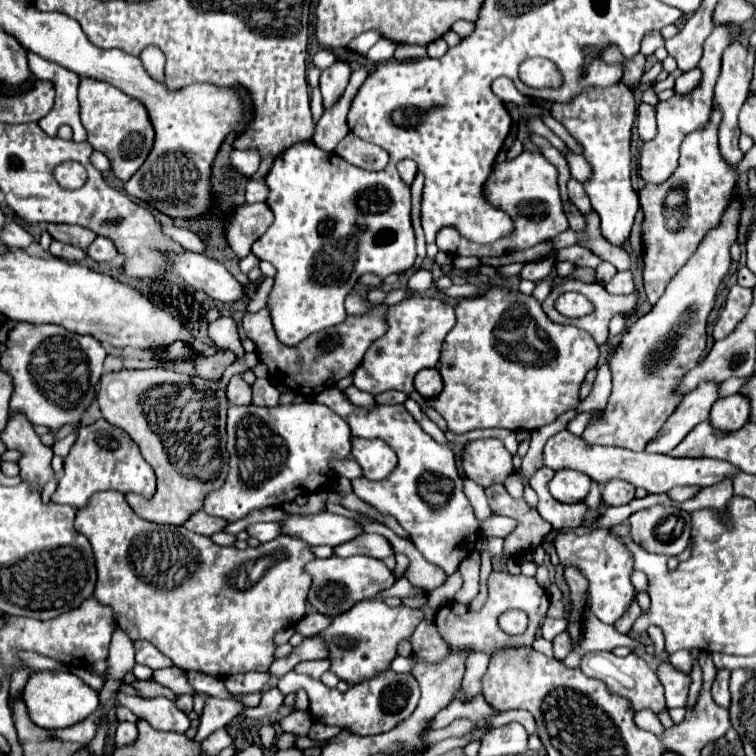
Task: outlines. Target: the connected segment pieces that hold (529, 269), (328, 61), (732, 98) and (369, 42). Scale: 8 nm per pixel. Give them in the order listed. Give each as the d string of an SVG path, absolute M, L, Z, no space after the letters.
M525 263L525 267L519 273L519 277L537 283L537 281L543 281L549 273L551 273L551 267L547 263Z
M321 49L321 51L313 57L313 65L315 65L319 71L329 69L329 65L333 65L333 61L337 61L337 59L335 59L333 51L329 51L329 49Z
M737 41L725 49L723 53L723 63L721 63L721 75L715 85L715 107L721 111L721 125L719 125L719 153L729 165L737 165L743 159L743 153L737 145L737 139L741 135L739 125L737 125L737 115L749 97L749 85L753 79L753 53L749 53L745 47L741 47Z
M367 31L367 33L359 35L357 39L353 39L353 41L347 45L347 49L353 51L353 53L359 53L359 55L365 55L377 41L379 41L379 33L377 33L377 31Z

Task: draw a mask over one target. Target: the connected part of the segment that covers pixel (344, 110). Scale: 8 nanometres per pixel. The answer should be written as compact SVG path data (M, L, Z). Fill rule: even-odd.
M365 69L353 71L351 81L349 81L343 97L329 111L325 111L323 117L319 119L319 123L315 127L315 145L319 149L335 151L337 143L349 133L349 125L345 125L345 117L349 113L349 105L351 105L353 97L357 95L357 89L361 89L367 75L369 73Z

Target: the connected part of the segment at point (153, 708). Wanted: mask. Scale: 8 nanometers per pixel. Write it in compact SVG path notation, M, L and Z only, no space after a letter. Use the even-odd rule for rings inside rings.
M119 691L115 695L115 701L131 709L137 717L145 719L153 729L161 731L179 731L185 733L189 729L189 717L175 709L173 701L167 697L153 697L153 699L139 699L131 697L125 691Z

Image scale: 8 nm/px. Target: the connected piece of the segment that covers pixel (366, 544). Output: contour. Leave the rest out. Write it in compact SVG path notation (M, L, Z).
M361 535L361 537L355 537L353 541L345 541L343 545L333 547L333 553L337 557L367 555L367 557L375 557L375 559L383 559L383 557L393 555L391 545L381 535Z

